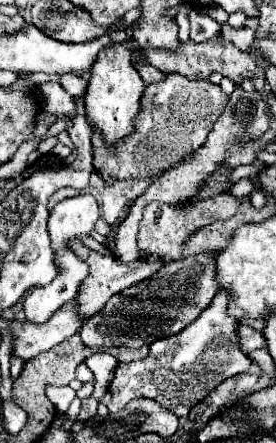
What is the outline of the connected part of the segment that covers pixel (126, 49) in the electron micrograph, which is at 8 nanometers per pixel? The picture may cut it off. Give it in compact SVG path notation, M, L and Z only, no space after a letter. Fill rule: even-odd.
M133 39L125 41L125 43L109 43L101 49L101 53L97 55L97 61L91 67L91 77L89 77L89 85L87 85L87 93L85 93L85 107L87 107L87 117L91 127L99 129L105 137L105 141L109 143L111 149L113 143L117 143L119 139L123 139L125 135L129 135L133 131L133 119L139 113L139 99L143 93L143 79L137 73L135 65L133 65L133 51L135 51L135 43Z

